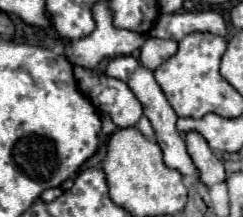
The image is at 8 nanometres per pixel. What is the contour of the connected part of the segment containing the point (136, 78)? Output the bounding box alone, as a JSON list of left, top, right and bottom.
[105,55,198,175]

